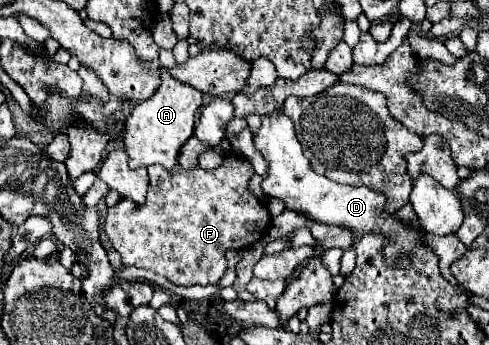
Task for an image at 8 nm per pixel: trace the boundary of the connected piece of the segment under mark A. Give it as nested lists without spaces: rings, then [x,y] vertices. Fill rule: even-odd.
[[[161,69],[161,85],[155,95],[143,105],[137,105],[127,119],[127,133],[123,137],[125,151],[129,155],[131,169],[159,163],[167,169],[179,165],[179,153],[185,141],[193,135],[195,113],[201,107],[201,93],[191,85],[175,81],[167,69]]]

